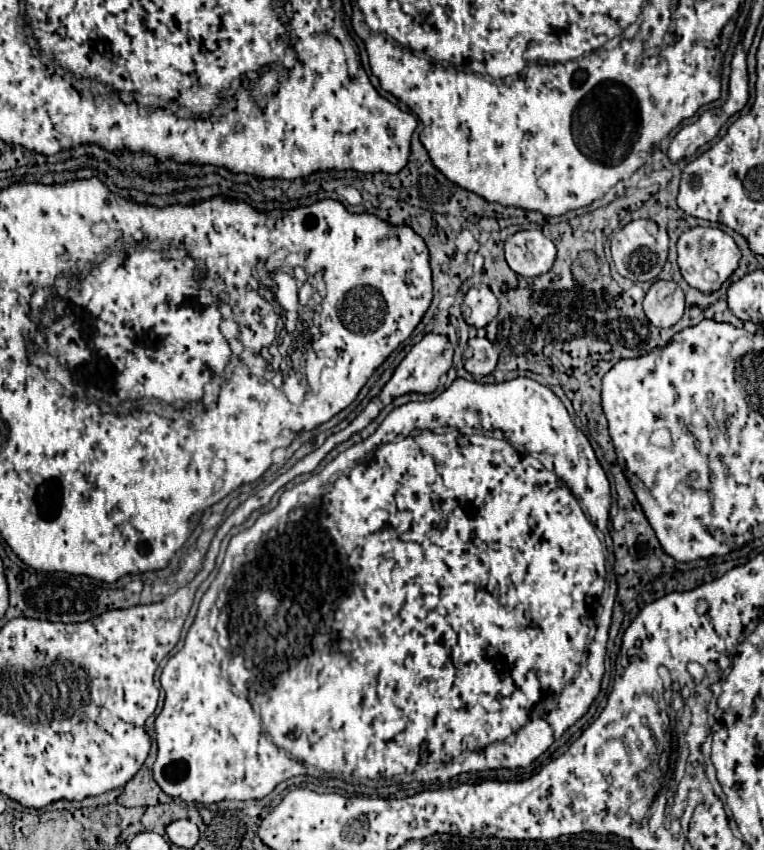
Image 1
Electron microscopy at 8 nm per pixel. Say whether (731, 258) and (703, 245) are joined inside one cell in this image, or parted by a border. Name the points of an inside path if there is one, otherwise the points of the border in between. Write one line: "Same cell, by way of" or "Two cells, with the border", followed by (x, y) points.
Same cell, by way of (715, 253)

